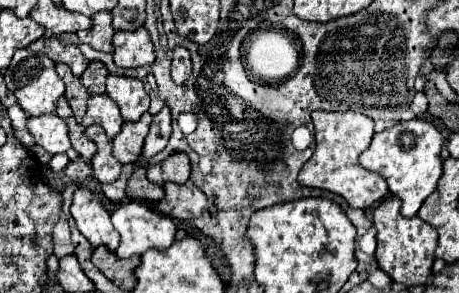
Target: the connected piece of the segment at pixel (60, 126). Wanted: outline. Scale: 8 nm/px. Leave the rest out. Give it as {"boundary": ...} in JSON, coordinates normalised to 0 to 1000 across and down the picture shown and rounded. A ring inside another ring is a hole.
{"boundary":[[[100,386],[61,406],[61,440],[78,474],[78,495],[100,509],[109,529],[139,522],[153,509],[148,433],[144,413],[131,406],[122,386]]]}

